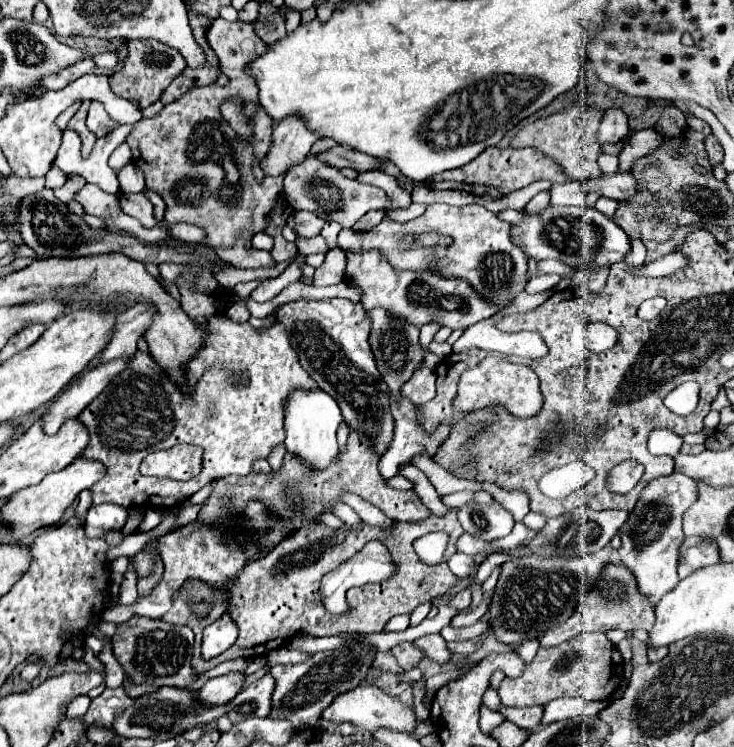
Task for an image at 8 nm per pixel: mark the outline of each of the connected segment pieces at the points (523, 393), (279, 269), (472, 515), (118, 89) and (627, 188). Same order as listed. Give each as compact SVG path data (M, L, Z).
M488 356L478 366L466 370L460 376L458 392L456 392L452 408L454 408L456 418L466 412L482 410L488 406L502 406L516 418L532 418L540 412L542 402L544 400L542 400L542 392L540 392L540 380L534 374L534 370L530 370L528 366L522 366L522 364L506 362L496 356Z
M293 257L288 261L257 269L239 269L230 267L229 269L215 273L214 276L222 287L234 288L238 283L275 278L294 262L295 259L296 258Z
M468 502L458 508L458 520L468 534L486 542L510 534L510 530L516 524L512 514L498 502L492 504Z
M130 40L128 58L122 72L110 76L110 88L116 96L130 100L136 108L146 108L158 100L168 84L186 68L184 56L158 40Z
M610 174L610 176L600 176L596 180L590 180L590 188L598 190L602 196L612 198L612 200L628 200L638 192L638 182L634 176L628 174Z

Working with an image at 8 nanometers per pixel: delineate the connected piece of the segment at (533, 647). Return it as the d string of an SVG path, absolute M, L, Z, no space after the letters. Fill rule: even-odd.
M526 640L526 642L518 648L518 654L520 654L526 662L530 662L530 660L536 656L538 648L540 648L540 640Z

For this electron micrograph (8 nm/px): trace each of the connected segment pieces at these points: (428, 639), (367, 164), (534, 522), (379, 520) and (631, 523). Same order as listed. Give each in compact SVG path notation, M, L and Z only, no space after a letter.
M428 634L412 642L424 656L428 656L436 664L448 664L450 662L450 650L446 648L446 640L440 634Z
M336 146L336 148L320 154L318 158L324 162L328 160L328 164L332 164L336 168L354 168L356 172L380 170L380 166L382 166L382 160L366 156L366 154L350 150L350 148L342 148L342 146Z
M530 512L522 522L524 522L528 528L532 528L532 530L542 530L544 524L546 524L546 516L540 516L538 512Z
M346 494L346 496L342 496L342 502L346 502L346 504L348 504L366 524L370 524L370 526L388 530L388 528L392 528L392 524L394 524L382 510L374 508L370 502L362 500L362 498L356 496L356 494Z
M672 472L670 476L654 478L642 490L626 524L620 528L622 538L622 546L618 548L620 560L636 576L640 592L648 594L652 604L658 604L658 600L680 582L676 568L678 568L678 548L684 540L682 516L692 506L692 502L696 502L696 498L698 484L686 474Z

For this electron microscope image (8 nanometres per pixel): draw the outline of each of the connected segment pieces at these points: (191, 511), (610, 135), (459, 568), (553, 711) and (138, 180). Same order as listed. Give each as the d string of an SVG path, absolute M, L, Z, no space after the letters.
M185 501L181 506L183 507L179 507L181 510L179 510L176 529L196 521L200 508L202 508L202 504L193 505L189 501Z
M610 108L604 112L600 130L598 130L598 142L600 144L618 144L626 134L630 132L628 116L620 108Z
M454 554L450 560L448 560L448 566L450 570L457 577L464 577L472 570L472 556L468 554Z
M558 698L546 706L546 712L542 716L542 724L578 718L578 716L596 716L600 710L606 708L606 704L610 704L610 702L608 700L586 702L582 698Z
M134 163L125 165L117 174L117 178L123 193L140 193L146 187L144 174L137 166L134 166Z

